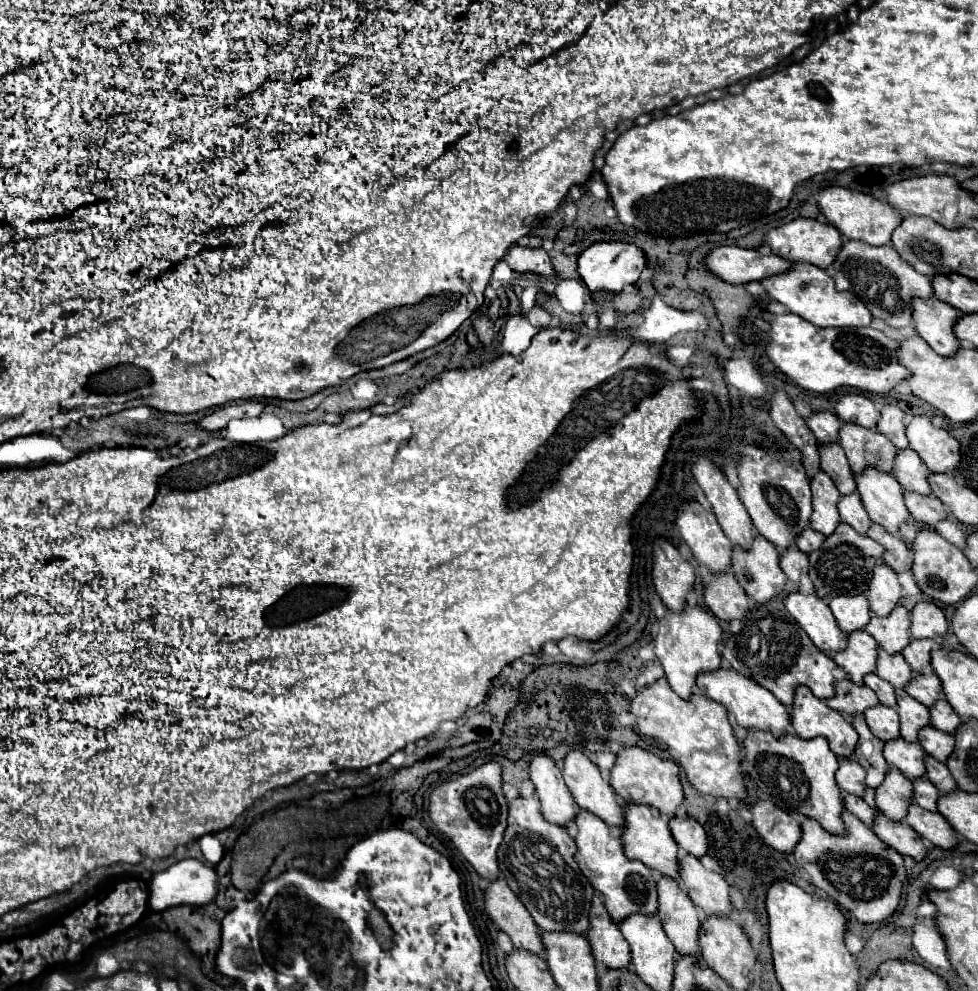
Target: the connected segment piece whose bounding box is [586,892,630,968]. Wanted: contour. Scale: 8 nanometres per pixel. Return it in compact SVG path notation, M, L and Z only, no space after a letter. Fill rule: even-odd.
M596 892L590 908L590 928L586 938L592 946L596 962L606 964L608 968L626 968L630 962L630 948L624 940L618 922L612 922L602 906L602 896Z

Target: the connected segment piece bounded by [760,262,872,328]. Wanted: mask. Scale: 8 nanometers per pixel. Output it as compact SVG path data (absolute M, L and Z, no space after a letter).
M796 262L792 264L790 270L764 278L760 282L768 296L780 304L784 304L792 314L798 314L800 318L812 322L814 326L828 328L828 326L838 326L838 328L860 328L860 326L870 326L872 314L866 308L864 302L860 302L852 292L838 292L834 286L834 280L818 266L806 264L806 262Z

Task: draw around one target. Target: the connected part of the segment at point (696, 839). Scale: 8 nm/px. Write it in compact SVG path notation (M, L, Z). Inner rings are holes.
M676 816L670 818L672 838L680 848L684 848L692 856L702 856L708 850L706 832L692 816Z

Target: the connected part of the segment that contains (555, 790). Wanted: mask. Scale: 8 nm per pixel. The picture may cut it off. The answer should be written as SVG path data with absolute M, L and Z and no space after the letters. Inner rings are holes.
M536 754L530 762L530 780L542 804L542 814L548 822L566 826L576 816L576 802L562 780L560 768L546 754Z

